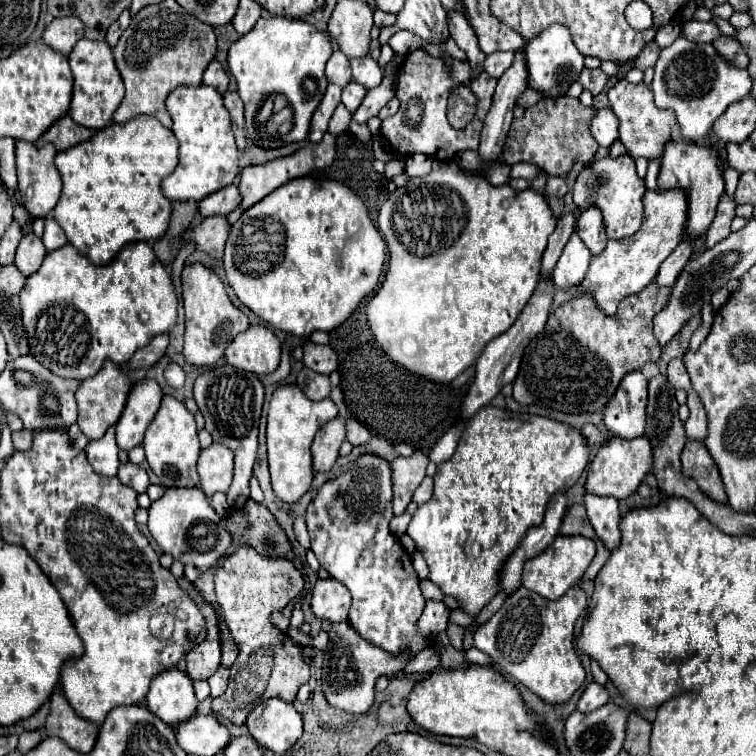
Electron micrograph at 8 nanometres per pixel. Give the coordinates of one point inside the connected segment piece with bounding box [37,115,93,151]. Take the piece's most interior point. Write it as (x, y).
(64, 133)

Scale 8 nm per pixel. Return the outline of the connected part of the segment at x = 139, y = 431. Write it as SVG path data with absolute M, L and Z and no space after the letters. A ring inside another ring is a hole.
M141 379L131 387L127 405L115 425L119 449L131 451L143 441L143 433L149 421L153 421L161 397L163 391L155 379Z

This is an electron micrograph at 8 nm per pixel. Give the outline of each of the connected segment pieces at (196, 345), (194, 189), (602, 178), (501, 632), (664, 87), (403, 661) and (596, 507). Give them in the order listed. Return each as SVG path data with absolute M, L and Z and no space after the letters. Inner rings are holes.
M201 263L187 265L183 269L181 281L183 281L183 305L185 305L183 357L189 365L213 367L217 361L223 359L227 345L249 327L247 315L231 303L221 279Z
M179 85L167 95L167 111L173 119L171 131L179 141L179 163L171 175L161 183L161 191L169 201L201 201L233 183L239 175L239 149L229 127L229 113L223 107L221 93L213 87Z
M629 155L611 159L603 157L597 163L589 163L583 167L579 177L575 179L575 185L571 189L573 203L579 209L587 207L599 207L603 213L603 221L607 227L609 239L621 239L633 235L643 221L643 193L647 191L645 181L637 177L635 173L635 161L629 159Z
M521 587L513 595L507 597L503 607L487 623L477 627L477 631L473 633L473 645L477 649L485 651L491 657L493 665L497 665L497 669L511 675L515 681L525 685L529 691L533 691L545 703L549 703L549 705L565 703L565 701L571 699L571 695L585 681L585 671L583 671L581 661L579 661L579 657L575 655L575 649L573 649L573 625L575 625L577 617L581 615L581 611L585 607L587 607L587 595L585 595L585 591L581 587L569 589L557 601L549 601L549 599Z
M679 37L673 45L661 49L659 61L655 63L651 89L655 93L655 105L659 109L675 111L683 139L697 141L709 135L713 121L723 115L731 103L737 103L749 95L751 79L745 69L737 69L733 67L733 63L721 59L711 43L691 43ZM695 59L703 59L707 63L689 67L689 63L695 63Z
M349 621L335 623L333 629L329 631L329 637L331 643L325 649L325 659L323 659L323 693L329 699L329 703L355 715L369 711L375 695L375 679L379 675L393 675L401 671L411 659L409 649L405 649L401 655L391 655L385 653L381 647L365 643L365 639L361 639L353 631Z
M585 489L585 507L597 535L601 535L609 543L609 547L615 549L619 543L617 539L619 539L619 523L621 523L617 499L599 497Z

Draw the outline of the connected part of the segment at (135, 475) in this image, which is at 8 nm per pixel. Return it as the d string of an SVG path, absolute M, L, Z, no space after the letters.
M125 463L125 465L121 465L121 467L119 467L117 477L119 477L119 479L125 483L125 485L133 487L137 493L143 493L143 491L147 489L147 485L149 485L147 471L145 471L141 465Z

